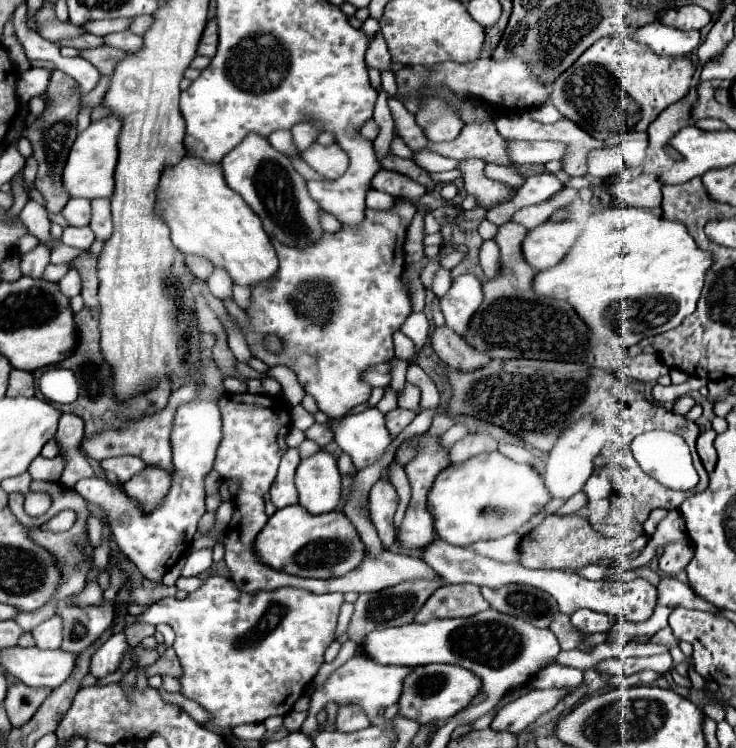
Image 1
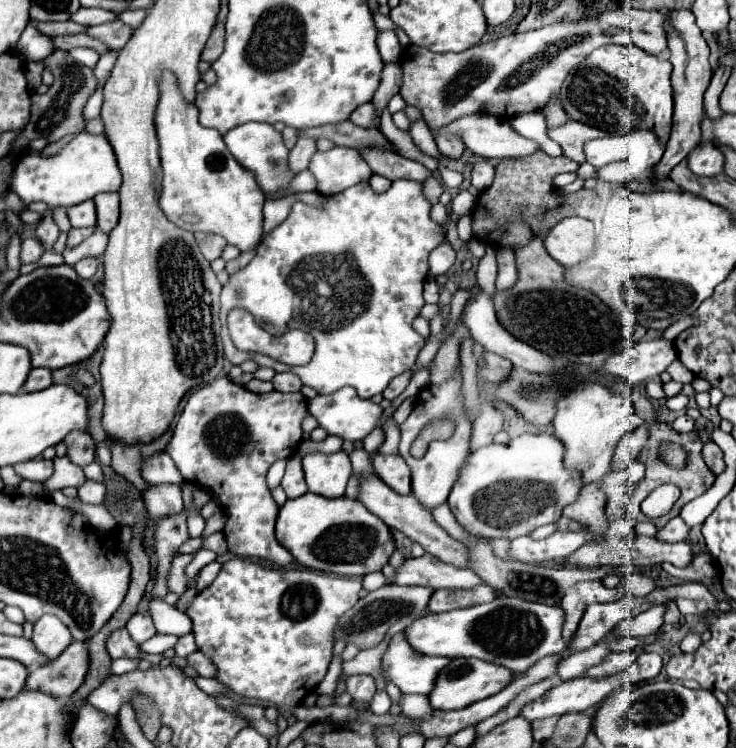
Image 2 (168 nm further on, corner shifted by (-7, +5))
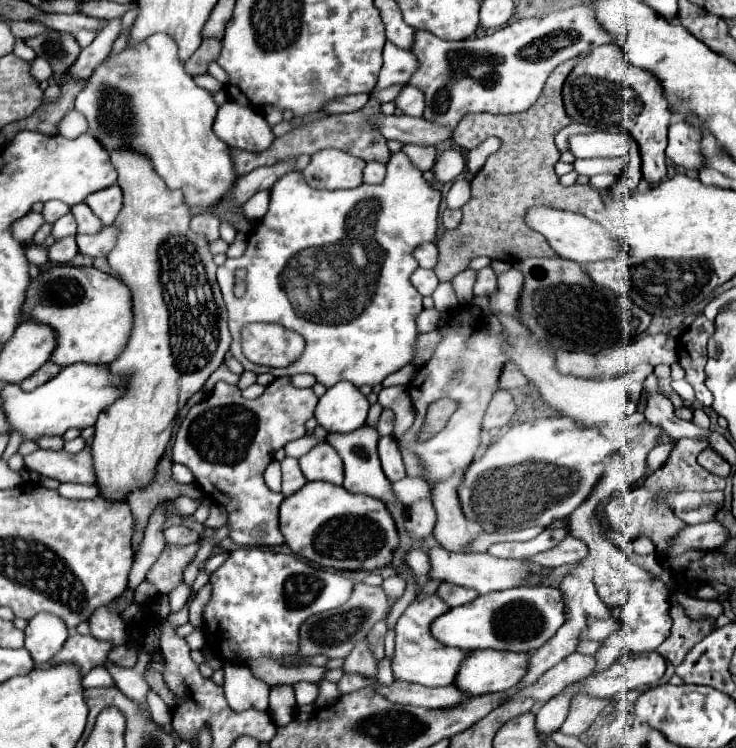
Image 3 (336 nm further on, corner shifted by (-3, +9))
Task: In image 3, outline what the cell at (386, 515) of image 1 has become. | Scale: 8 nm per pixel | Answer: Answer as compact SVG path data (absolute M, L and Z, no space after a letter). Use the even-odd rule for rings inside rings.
M381 437L377 449L379 449L379 459L381 459L381 467L383 467L385 477L393 483L405 479L407 469L405 469L405 463L403 463L401 451L397 447L397 441L393 437Z

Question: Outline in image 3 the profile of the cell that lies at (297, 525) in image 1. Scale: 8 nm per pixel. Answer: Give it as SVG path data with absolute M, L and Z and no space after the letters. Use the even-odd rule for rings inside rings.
M325 481L307 483L301 491L283 499L283 503L279 507L279 529L285 537L285 543L289 545L289 549L295 555L299 555L307 561L313 561L321 567L333 567L333 569L343 569L343 571L381 569L391 563L393 551L399 545L395 521L383 503L375 501L373 497L347 493L343 487L337 487L337 485L331 485Z

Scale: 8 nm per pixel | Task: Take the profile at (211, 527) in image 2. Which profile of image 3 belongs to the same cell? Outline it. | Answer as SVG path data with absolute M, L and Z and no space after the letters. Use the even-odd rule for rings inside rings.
M213 503L213 507L210 509L210 514L205 521L205 527L211 527L211 529L217 529L222 527L227 522L227 511L225 511L225 507L223 505L219 505L219 503Z

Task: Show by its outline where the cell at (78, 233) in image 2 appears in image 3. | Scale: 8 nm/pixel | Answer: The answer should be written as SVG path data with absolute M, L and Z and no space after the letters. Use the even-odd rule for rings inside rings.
M63 237L63 239L55 241L55 243L49 247L49 259L51 259L51 263L65 265L65 263L69 263L75 255L77 255L75 237Z

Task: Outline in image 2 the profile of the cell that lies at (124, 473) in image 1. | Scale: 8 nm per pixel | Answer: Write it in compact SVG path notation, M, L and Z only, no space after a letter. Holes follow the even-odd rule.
M159 453L159 455L151 457L149 461L145 461L141 467L141 473L147 481L151 481L151 485L181 483L183 481L179 469L175 467L175 463L171 461L171 457L167 453Z

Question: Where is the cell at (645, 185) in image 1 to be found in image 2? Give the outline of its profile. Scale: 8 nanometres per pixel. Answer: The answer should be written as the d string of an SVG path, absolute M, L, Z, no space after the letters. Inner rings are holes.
M671 11L667 13L667 49L669 49L669 61L673 65L673 99L675 99L675 111L673 111L673 129L667 143L667 149L661 157L661 161L655 165L655 175L659 179L665 179L671 169L683 161L685 153L697 145L701 139L701 121L703 121L703 93L709 87L713 69L709 65L709 47L701 35L701 29L695 25L695 15L691 11Z

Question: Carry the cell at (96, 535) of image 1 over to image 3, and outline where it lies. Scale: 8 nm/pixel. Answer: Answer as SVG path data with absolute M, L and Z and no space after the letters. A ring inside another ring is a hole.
M89 446L79 452L77 457L71 457L65 451L39 449L31 455L25 455L25 467L37 471L43 477L57 479L61 483L95 485L95 471Z

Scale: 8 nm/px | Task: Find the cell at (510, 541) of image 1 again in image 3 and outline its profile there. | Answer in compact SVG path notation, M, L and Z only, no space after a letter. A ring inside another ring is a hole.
M405 477L403 481L393 483L393 489L395 489L395 495L401 499L401 503L407 507L421 499L431 499L431 487L417 477Z

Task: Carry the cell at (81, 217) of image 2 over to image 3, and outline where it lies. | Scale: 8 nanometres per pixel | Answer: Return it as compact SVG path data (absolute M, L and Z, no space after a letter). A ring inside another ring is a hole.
M73 213L63 215L59 221L55 221L53 225L53 237L61 239L65 235L75 235L77 233L77 225L75 225L75 217L71 217Z

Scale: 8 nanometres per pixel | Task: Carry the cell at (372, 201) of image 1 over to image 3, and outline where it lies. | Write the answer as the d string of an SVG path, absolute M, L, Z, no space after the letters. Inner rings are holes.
M371 161L371 163L367 163L363 175L365 175L365 179L363 179L365 183L369 183L369 185L377 185L377 183L381 183L381 181L385 179L385 165Z

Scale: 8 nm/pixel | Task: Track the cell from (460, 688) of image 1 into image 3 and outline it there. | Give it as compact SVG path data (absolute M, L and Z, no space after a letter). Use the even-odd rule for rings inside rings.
M471 651L461 661L455 687L465 695L497 693L513 687L527 671L527 655L499 651Z

